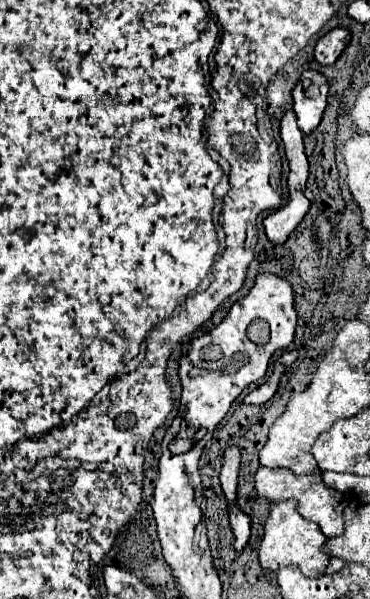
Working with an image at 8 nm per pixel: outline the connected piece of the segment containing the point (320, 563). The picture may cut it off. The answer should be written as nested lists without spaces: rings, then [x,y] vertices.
[[[297,500],[277,502],[269,512],[269,518],[265,520],[263,530],[265,530],[265,536],[259,544],[259,562],[265,570],[279,570],[283,566],[295,564],[309,578],[319,578],[325,574],[325,568],[331,560],[331,556],[325,552],[327,538],[317,528],[317,524],[305,520],[297,512]]]

